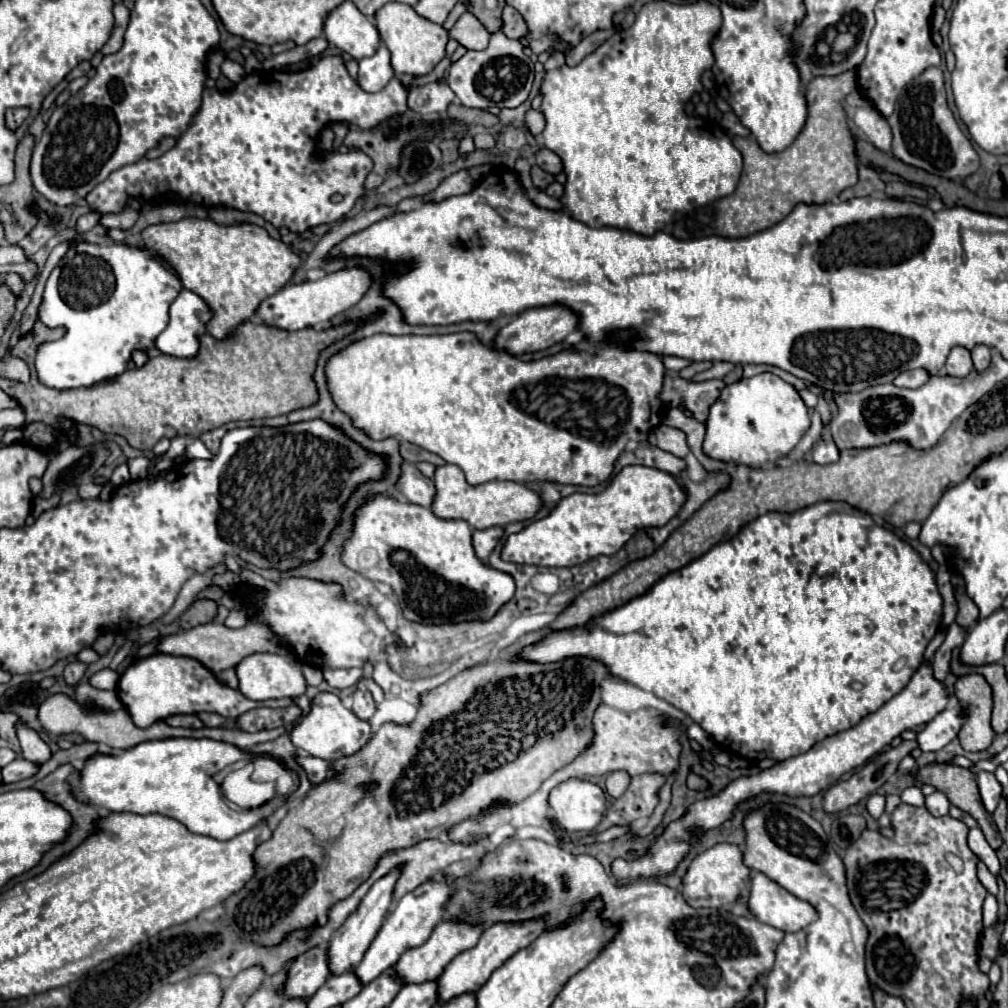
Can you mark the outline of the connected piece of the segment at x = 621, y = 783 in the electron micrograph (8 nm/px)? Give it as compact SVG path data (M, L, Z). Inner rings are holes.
M606 779L606 793L610 797L620 797L628 787L628 779Z

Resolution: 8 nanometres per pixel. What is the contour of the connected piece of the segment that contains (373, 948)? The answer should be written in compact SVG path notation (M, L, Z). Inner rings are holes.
M428 881L420 885L416 891L404 895L398 901L398 907L392 913L392 917L382 923L364 959L354 967L354 975L358 977L358 981L362 981L362 985L368 985L376 977L380 977L384 971L392 969L406 949L414 949L422 945L422 941L430 937L434 925L438 925L438 921L444 917L444 903L448 901L448 897L450 897L450 887L446 883L436 883L436 881Z

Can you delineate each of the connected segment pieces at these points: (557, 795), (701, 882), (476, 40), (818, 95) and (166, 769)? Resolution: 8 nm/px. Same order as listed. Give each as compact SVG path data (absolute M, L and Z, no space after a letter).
M568 779L556 785L548 795L554 819L568 831L588 831L596 827L604 815L604 791L584 779Z
M720 843L696 855L682 877L682 897L690 907L726 907L748 887L750 869L742 865L742 851L736 845Z
M464 13L458 19L458 23L454 25L454 29L450 31L450 37L454 37L466 49L476 49L476 51L486 49L486 45L490 41L488 29L472 13Z
M856 69L840 73L838 77L816 77L806 85L808 121L796 141L782 153L768 155L754 139L734 137L732 143L744 157L744 171L736 191L730 197L688 213L674 223L672 233L678 239L696 239L704 235L748 237L782 221L796 203L826 203L840 191L852 187L858 181L856 137L842 107L844 93L840 87L848 87L848 93L858 89Z
M212 739L146 741L132 749L126 749L122 755L98 753L86 759L84 767L78 773L78 797L84 803L104 807L114 813L164 815L184 823L192 833L226 841L266 821L276 809L280 809L288 801L288 797L282 797L250 811L232 811L224 803L214 775L240 759L244 761L252 757L254 755L238 749L236 745L226 745L224 741Z

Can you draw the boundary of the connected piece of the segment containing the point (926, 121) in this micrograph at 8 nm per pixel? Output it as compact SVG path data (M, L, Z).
M928 67L922 75L918 75L906 89L900 93L894 113L886 117L894 141L892 141L892 153L900 161L924 169L932 175L944 177L944 179L966 179L980 167L980 157L974 151L970 139L960 131L948 101L946 101L946 89L944 89L944 77L938 67Z

